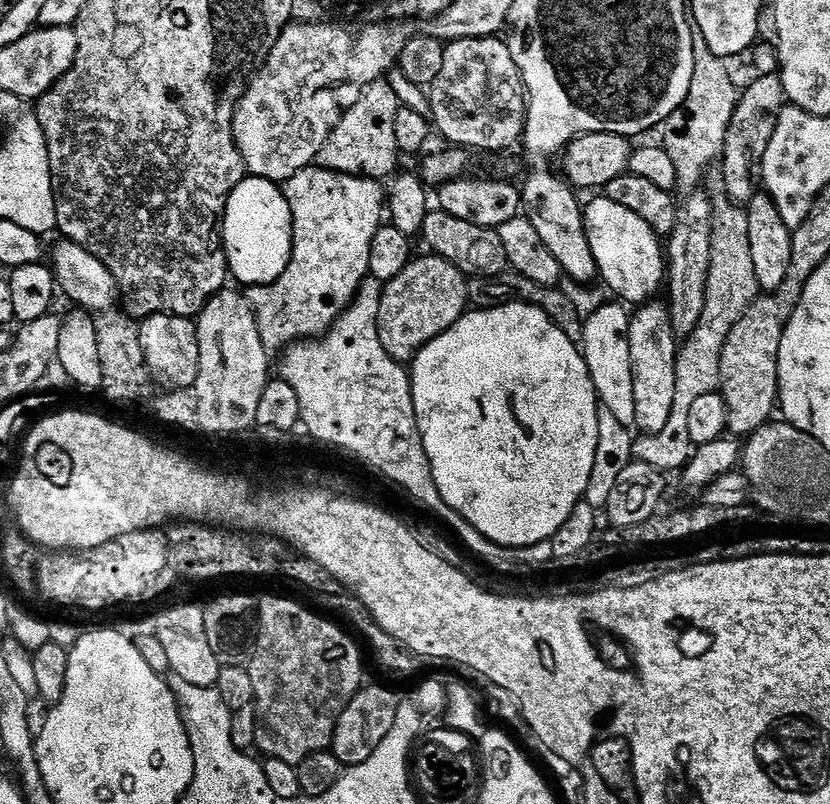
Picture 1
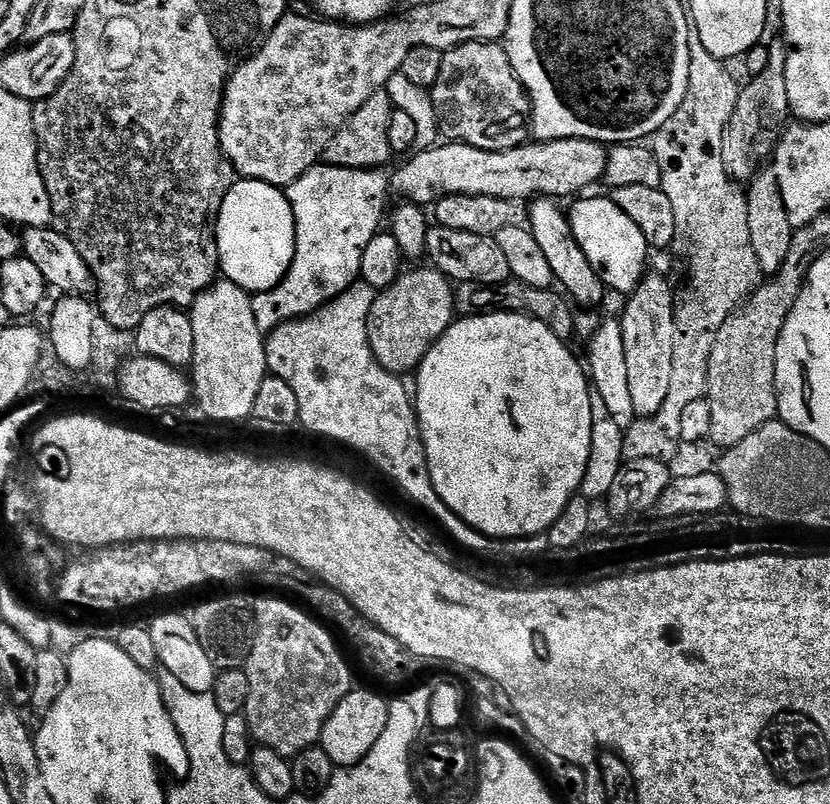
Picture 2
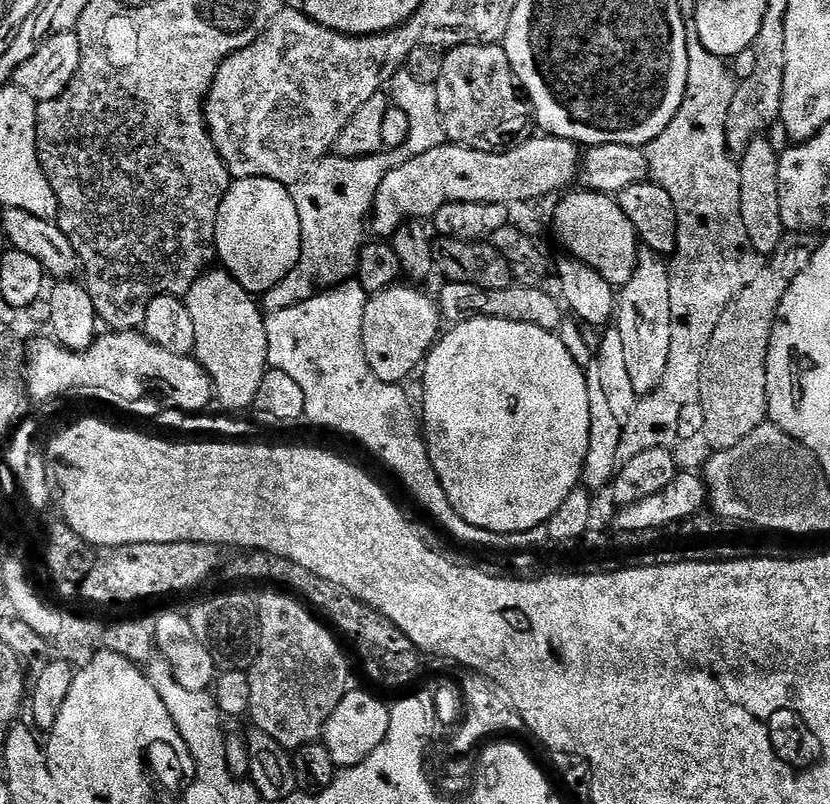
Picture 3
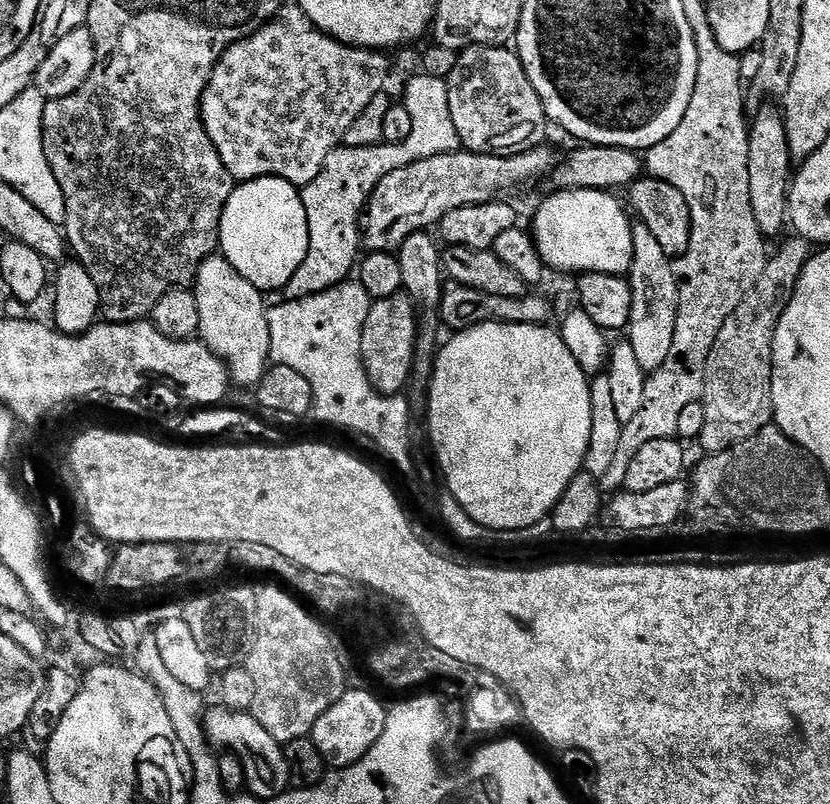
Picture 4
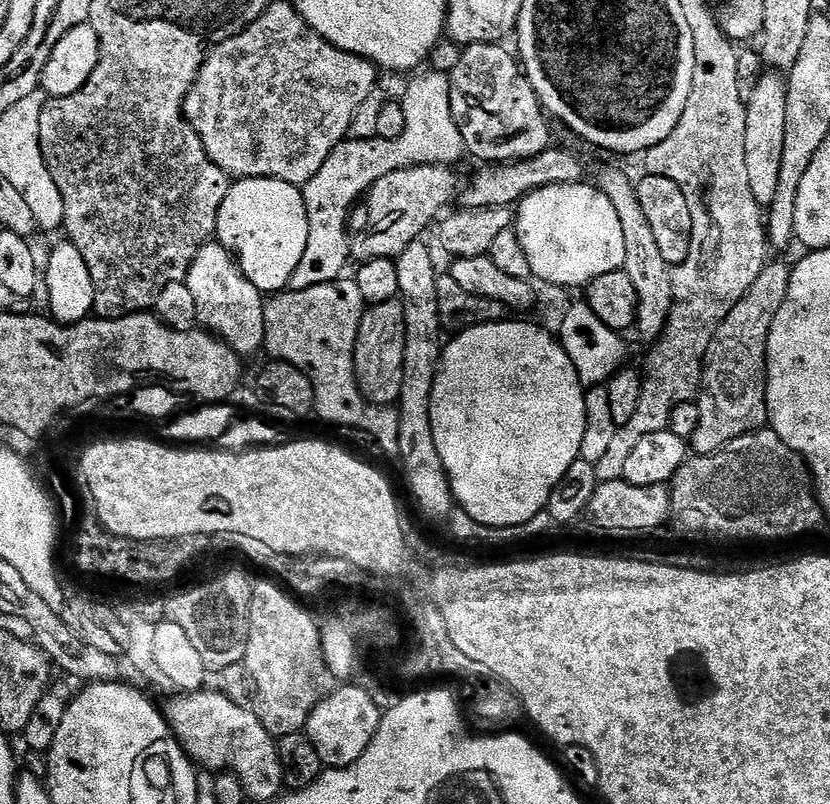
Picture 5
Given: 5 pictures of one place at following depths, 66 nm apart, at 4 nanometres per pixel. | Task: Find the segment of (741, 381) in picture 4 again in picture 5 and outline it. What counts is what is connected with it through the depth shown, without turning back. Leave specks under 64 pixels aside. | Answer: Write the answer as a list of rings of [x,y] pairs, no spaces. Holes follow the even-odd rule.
[[[774,259],[768,262],[757,281],[746,291],[730,314],[717,328],[713,342],[709,346],[708,355],[704,359],[704,370],[701,379],[701,391],[698,396],[699,420],[698,427],[688,441],[691,451],[697,456],[718,452],[739,437],[759,431],[768,421],[767,402],[767,363],[768,335],[774,322],[774,314],[782,310],[782,302],[786,302],[786,294],[790,286],[791,267]]]

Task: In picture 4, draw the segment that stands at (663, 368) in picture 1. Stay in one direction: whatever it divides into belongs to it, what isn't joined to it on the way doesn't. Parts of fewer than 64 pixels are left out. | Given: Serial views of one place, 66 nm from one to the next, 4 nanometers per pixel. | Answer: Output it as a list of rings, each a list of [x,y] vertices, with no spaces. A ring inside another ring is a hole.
[[[639,222],[632,226],[632,264],[626,279],[632,291],[630,318],[626,329],[626,340],[633,347],[638,366],[646,374],[654,373],[666,360],[670,344],[674,341],[674,326],[678,317],[678,286],[675,282],[673,261],[658,246],[654,234]]]

